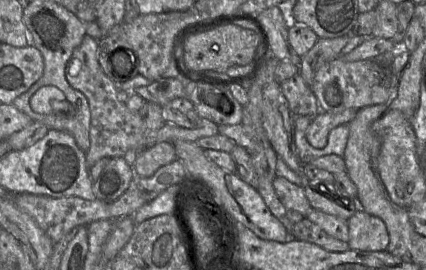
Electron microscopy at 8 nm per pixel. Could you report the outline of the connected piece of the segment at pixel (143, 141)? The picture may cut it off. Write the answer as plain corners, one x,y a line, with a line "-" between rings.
85,35
67,62
65,76
71,87
83,93
90,109
89,139
90,147
86,154
88,168
101,158
123,157
130,149
141,150
154,146
159,142
193,141
202,137
219,134
219,126
214,122
200,118
194,128
188,129
175,124
166,123
158,131
147,128
138,112
128,109
125,102
118,99
118,87
103,72
99,65
98,40

